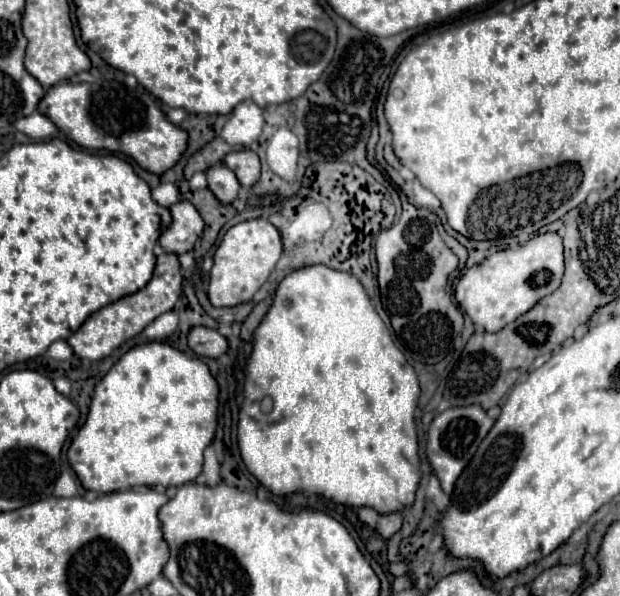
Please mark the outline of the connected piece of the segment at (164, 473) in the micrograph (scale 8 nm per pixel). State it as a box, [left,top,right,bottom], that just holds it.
[68,342,218,492]

